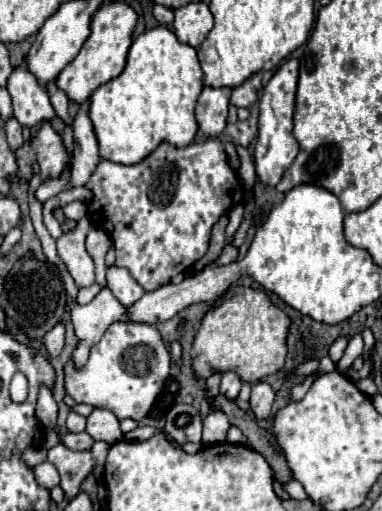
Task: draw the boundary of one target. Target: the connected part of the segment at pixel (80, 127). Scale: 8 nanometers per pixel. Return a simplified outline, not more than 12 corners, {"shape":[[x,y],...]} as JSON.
{"shape":[[88,102],[74,118],[70,186],[86,186],[98,162]]}

